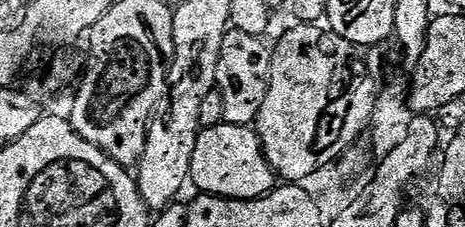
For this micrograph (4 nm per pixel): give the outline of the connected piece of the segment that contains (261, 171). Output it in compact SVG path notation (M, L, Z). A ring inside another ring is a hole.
M219 121L215 127L206 125L199 131L196 153L192 155L189 182L195 183L201 194L218 195L222 199L261 199L263 195L269 195L275 190L274 179L276 171L267 159L267 153L262 148L262 138L253 126Z

